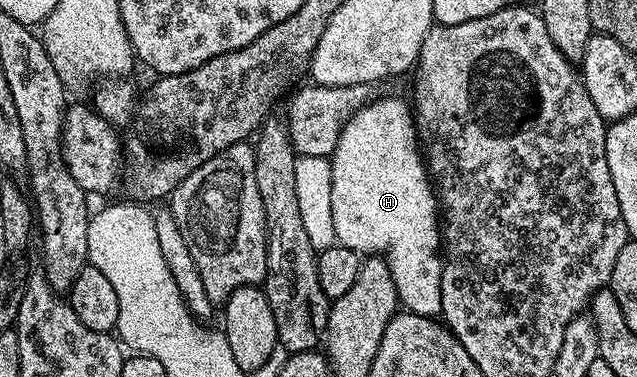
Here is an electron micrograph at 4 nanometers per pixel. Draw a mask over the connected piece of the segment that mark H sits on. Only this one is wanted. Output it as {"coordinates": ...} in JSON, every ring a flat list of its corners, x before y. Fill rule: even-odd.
{"coordinates":[[383,97,380,101,364,104,363,108,350,117,347,126,341,131,341,139,335,152,329,158,331,162,331,178,333,179,333,229,338,244,360,255,382,255,391,272,397,291,399,292,399,304,406,312,416,313,422,317,438,318,443,312,441,307,441,271,443,270,443,258,441,256,441,210,439,198,433,188,433,182,427,172,427,162,423,156,419,131,413,116,413,109,399,97]]}

